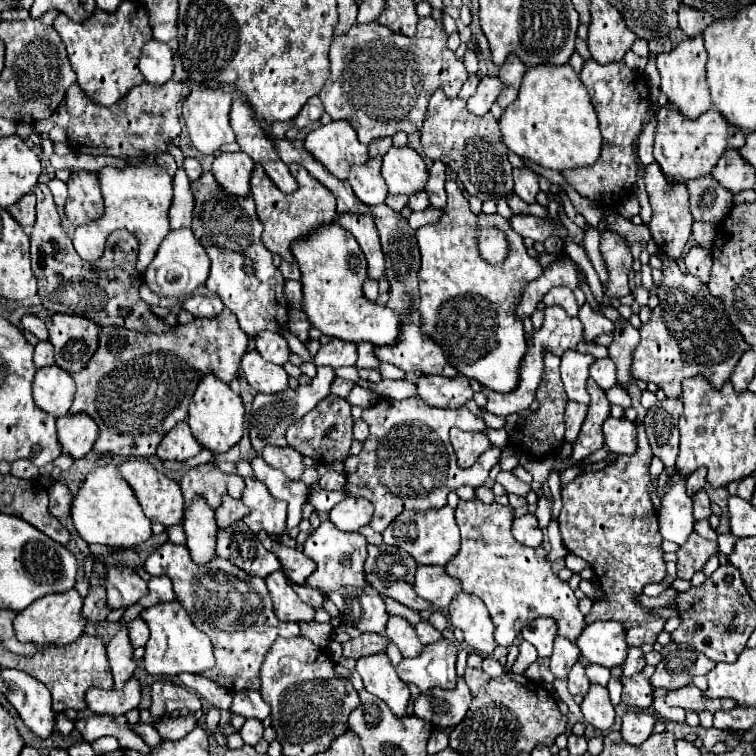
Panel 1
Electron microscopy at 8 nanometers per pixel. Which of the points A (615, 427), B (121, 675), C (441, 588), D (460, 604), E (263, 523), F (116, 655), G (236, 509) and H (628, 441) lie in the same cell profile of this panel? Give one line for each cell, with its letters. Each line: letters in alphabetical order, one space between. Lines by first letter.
A H
B F
C
D
E
G

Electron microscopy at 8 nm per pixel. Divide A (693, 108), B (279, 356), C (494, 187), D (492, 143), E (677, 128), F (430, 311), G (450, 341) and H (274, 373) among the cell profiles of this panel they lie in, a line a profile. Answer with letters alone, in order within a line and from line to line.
A
B
C D
E
F G
H

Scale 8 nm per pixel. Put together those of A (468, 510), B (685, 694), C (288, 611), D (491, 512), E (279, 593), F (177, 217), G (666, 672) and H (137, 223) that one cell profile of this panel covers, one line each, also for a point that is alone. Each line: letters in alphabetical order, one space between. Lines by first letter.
A D
B
C E
F
G
H

